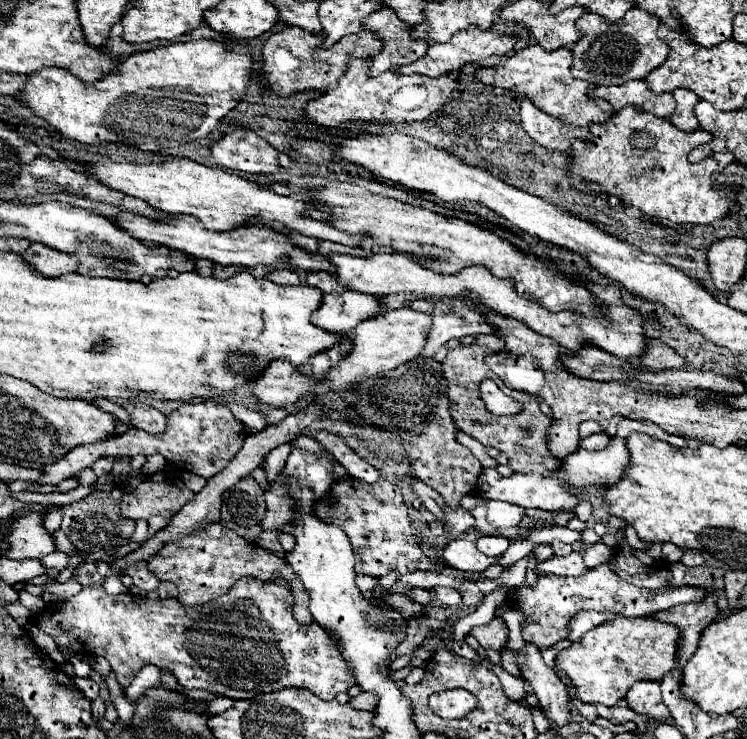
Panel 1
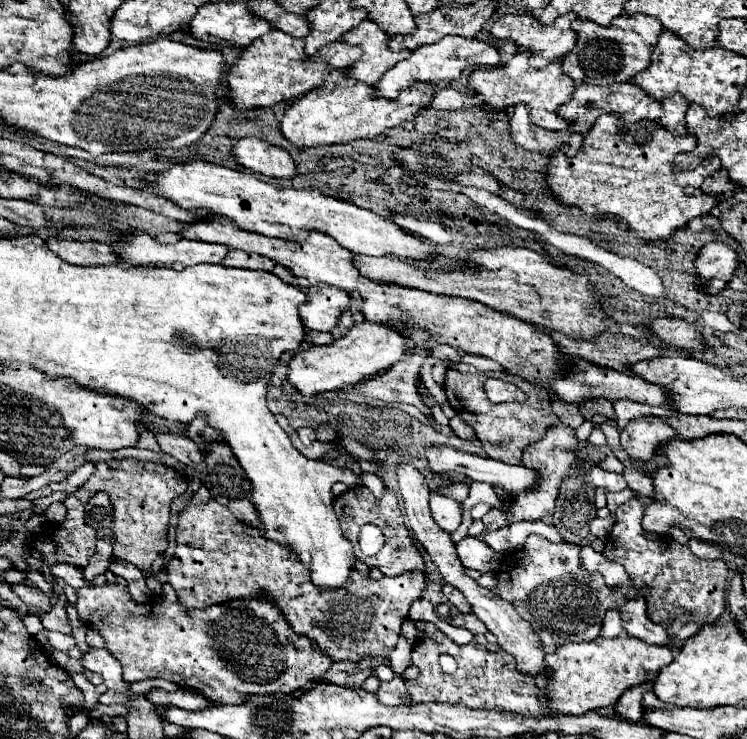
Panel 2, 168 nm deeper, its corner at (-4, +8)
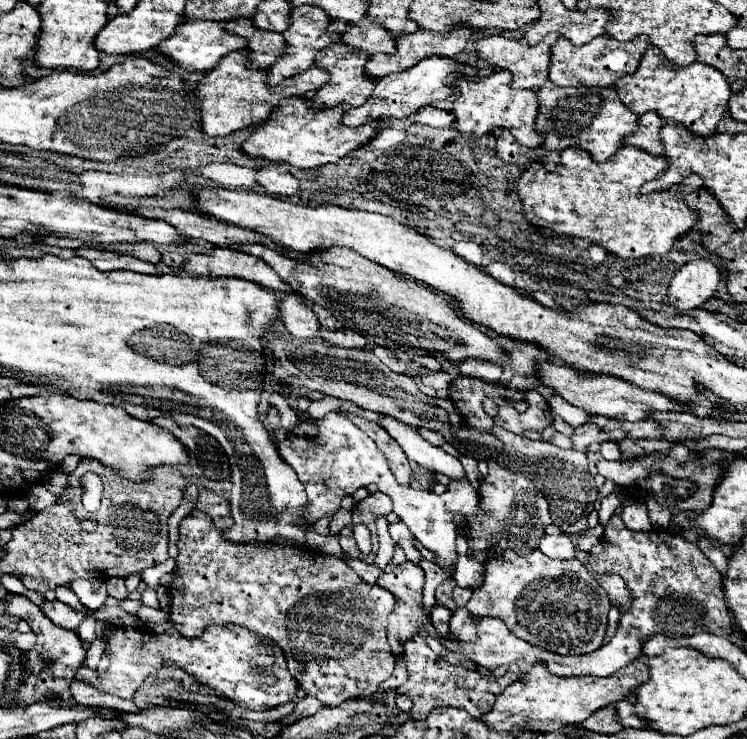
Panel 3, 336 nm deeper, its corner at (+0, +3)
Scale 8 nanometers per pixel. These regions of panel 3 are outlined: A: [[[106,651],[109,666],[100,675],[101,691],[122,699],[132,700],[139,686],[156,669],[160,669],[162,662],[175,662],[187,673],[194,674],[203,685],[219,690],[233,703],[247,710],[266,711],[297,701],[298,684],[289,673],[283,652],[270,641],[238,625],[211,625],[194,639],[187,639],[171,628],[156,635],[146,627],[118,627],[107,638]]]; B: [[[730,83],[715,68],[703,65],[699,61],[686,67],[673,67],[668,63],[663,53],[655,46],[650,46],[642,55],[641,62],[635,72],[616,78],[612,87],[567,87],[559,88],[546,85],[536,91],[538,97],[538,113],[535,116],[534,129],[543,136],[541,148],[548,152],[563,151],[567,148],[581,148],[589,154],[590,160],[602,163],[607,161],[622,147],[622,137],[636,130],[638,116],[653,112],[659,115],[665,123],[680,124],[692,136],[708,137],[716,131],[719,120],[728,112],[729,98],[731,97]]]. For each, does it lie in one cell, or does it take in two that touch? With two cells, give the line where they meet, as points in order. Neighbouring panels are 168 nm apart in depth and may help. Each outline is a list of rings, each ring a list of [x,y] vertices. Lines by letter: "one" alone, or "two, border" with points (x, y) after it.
A: one
B: two, border (612, 85), (618, 97), (637, 116)

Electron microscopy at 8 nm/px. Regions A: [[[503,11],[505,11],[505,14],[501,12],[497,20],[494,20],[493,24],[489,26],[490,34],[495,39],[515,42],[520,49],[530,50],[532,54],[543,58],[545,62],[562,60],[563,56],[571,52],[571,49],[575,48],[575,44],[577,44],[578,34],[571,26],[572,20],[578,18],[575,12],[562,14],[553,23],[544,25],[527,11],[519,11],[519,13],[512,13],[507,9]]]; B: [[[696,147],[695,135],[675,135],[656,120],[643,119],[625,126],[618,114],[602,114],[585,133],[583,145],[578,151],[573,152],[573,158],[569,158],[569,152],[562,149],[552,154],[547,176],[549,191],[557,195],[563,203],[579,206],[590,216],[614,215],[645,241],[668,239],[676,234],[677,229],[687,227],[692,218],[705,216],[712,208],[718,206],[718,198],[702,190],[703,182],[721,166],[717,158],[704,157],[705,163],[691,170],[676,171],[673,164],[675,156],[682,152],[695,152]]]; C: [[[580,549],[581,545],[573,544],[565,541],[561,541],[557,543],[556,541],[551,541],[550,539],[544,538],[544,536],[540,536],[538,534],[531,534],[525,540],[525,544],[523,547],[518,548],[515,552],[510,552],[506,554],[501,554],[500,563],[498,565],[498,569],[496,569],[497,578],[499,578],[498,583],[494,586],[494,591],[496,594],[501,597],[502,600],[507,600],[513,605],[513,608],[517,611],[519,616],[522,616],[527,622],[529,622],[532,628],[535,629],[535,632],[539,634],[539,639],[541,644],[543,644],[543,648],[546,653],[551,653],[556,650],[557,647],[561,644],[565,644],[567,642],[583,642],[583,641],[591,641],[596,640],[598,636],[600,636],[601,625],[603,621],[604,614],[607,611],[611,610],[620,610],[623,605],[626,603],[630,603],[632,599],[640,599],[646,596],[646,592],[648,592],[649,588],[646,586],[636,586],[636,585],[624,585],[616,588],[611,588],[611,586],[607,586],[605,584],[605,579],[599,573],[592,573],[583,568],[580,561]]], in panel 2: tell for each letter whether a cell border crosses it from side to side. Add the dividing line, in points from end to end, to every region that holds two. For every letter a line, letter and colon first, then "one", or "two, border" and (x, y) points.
A: one
B: one
C: one

